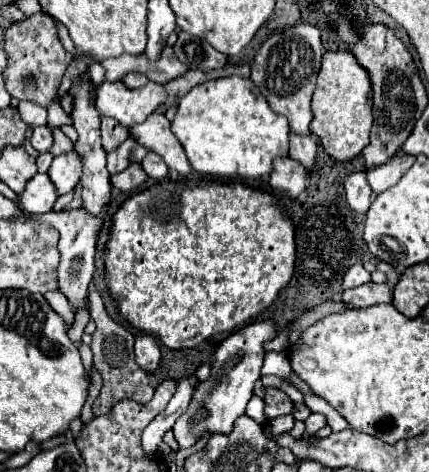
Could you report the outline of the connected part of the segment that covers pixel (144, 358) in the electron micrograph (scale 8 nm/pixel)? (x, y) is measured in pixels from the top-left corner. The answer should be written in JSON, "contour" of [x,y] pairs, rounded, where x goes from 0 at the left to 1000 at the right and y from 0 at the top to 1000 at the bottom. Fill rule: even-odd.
{"contour":[[[319,712],[315,716],[315,758],[319,758],[319,771],[338,784],[338,788],[361,788],[371,780],[371,767],[375,767],[375,746],[371,746],[371,733],[366,725],[357,720],[357,712]]]}

